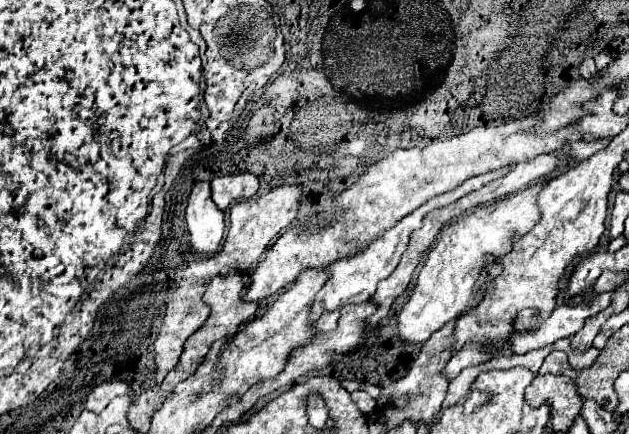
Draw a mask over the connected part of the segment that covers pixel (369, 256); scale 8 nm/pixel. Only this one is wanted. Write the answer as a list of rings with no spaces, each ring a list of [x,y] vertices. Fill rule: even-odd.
[[[509,165],[509,167],[503,167],[503,169],[499,169],[499,171],[491,171],[491,173],[485,173],[485,175],[471,177],[471,179],[467,179],[465,183],[461,183],[457,189],[447,191],[447,193],[443,193],[443,195],[437,195],[437,197],[429,199],[425,205],[417,207],[413,213],[409,213],[407,217],[403,217],[393,229],[385,231],[381,237],[377,237],[367,249],[363,249],[363,251],[357,253],[355,257],[351,257],[351,259],[341,259],[341,261],[337,261],[337,263],[331,263],[331,265],[327,267],[327,283],[319,289],[319,293],[315,295],[315,301],[313,301],[313,305],[311,305],[311,321],[317,321],[317,319],[321,317],[323,311],[333,311],[333,309],[339,309],[339,307],[349,305],[349,303],[363,303],[363,301],[367,301],[367,299],[375,293],[377,283],[379,283],[381,279],[385,279],[385,277],[397,267],[399,257],[401,257],[401,253],[403,253],[405,247],[407,247],[407,241],[409,241],[411,231],[421,227],[421,219],[425,217],[425,213],[429,213],[429,211],[437,209],[437,207],[443,207],[443,205],[449,205],[449,203],[461,199],[463,195],[467,195],[467,193],[479,189],[481,185],[489,183],[491,179],[497,179],[497,177],[505,175],[509,169],[511,169],[511,165]]]

